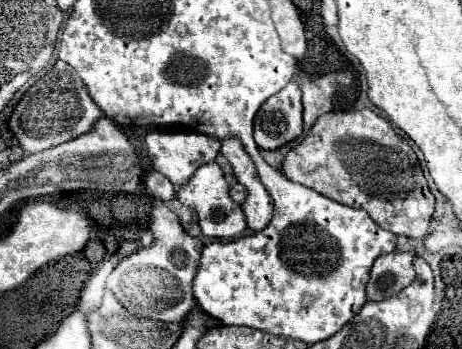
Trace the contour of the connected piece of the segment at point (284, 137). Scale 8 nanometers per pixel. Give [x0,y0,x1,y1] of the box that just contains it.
[253,75,303,149]

